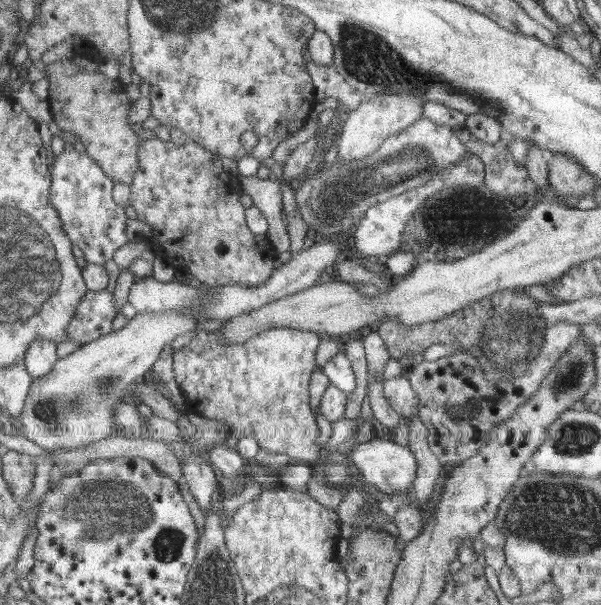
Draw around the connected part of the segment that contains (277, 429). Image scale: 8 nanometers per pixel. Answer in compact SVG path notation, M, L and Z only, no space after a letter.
M279 328L253 336L247 342L225 344L220 329L210 332L197 330L188 343L173 354L175 380L185 398L185 413L201 413L210 419L219 419L231 425L236 438L251 436L261 448L269 448L271 454L281 453L293 462L317 465L323 457L323 449L315 443L319 426L309 404L309 382L317 367L317 348L324 338L319 332Z

